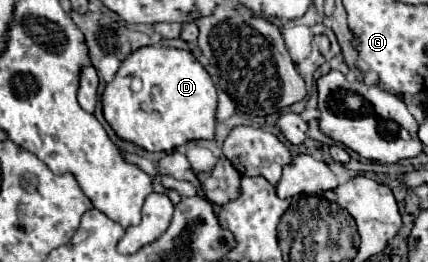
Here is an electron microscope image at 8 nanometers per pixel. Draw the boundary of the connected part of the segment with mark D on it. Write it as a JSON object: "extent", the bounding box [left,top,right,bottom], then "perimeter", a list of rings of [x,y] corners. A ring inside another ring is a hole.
{"extent":[103,47,217,151],"perimeter":[[[141,47],[133,51],[119,67],[115,79],[107,83],[103,91],[103,115],[115,133],[147,151],[173,151],[187,141],[213,139],[215,135],[215,111],[217,111],[217,89],[211,83],[209,73],[201,67],[195,55],[187,49],[171,47]],[[135,79],[141,83],[141,89],[133,89]]]}

